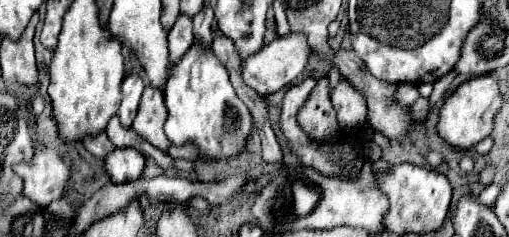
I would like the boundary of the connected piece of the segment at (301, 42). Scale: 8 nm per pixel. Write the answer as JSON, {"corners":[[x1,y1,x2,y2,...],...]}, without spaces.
{"corners":[[289,34,283,38,275,38,271,44,263,46,259,50,259,54,253,54,251,58,247,58,247,62,243,64,241,76,243,82,251,88,255,88,259,94,269,96,281,88,285,88,287,84,291,84,307,66,311,48,307,44,307,36,305,34]]}

